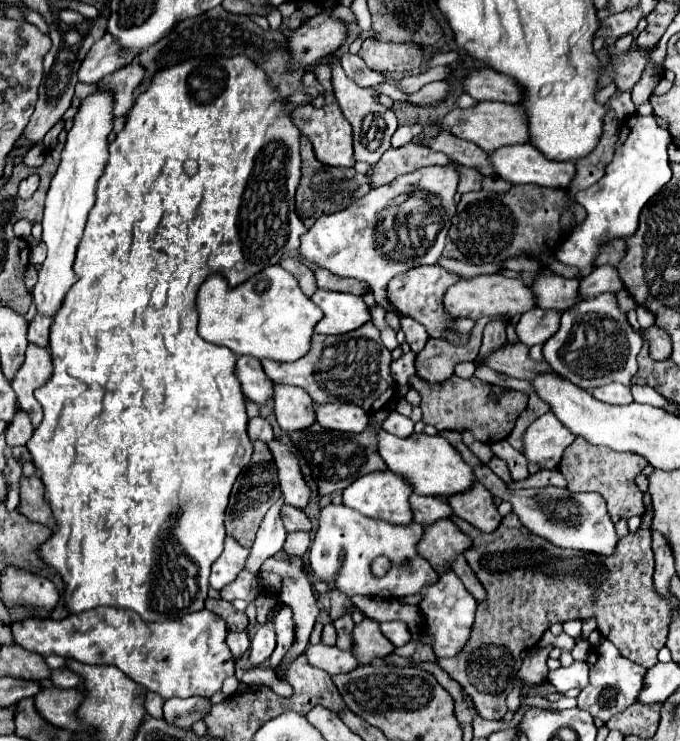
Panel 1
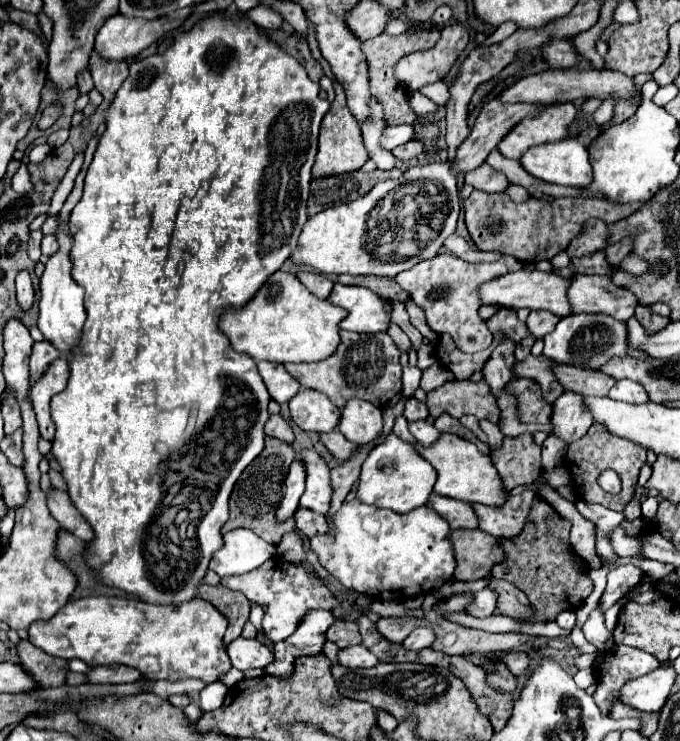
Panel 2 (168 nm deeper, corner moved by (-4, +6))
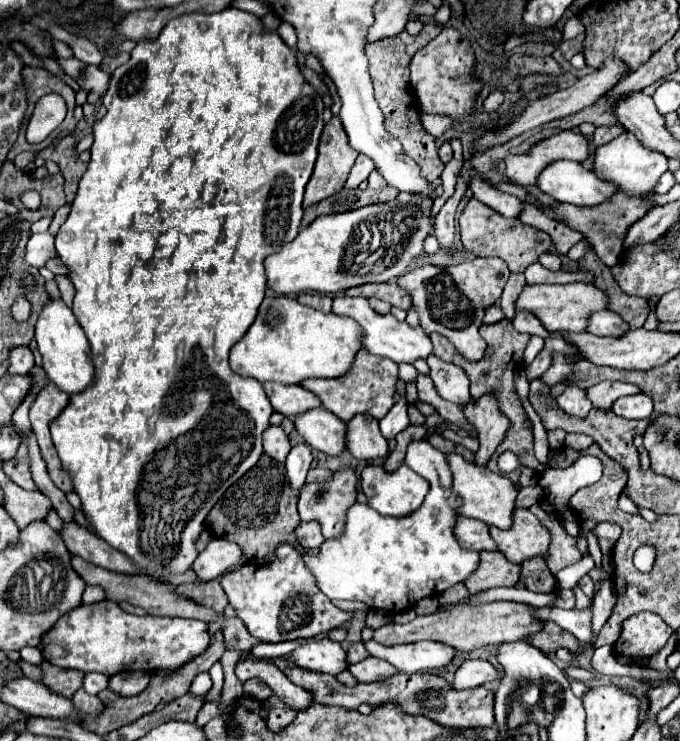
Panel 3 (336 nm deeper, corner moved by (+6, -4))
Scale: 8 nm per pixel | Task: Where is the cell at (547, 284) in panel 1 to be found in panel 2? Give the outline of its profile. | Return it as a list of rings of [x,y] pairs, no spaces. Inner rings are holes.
[[[574,275],[568,287],[572,313],[608,313],[626,321],[638,307],[638,297],[618,287],[606,275]]]

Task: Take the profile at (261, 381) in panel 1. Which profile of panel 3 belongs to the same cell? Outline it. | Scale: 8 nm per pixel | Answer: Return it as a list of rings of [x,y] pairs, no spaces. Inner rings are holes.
[[[264,383],[266,395],[274,407],[274,411],[290,417],[300,415],[310,409],[316,409],[322,405],[322,401],[304,387],[286,387],[282,383]]]

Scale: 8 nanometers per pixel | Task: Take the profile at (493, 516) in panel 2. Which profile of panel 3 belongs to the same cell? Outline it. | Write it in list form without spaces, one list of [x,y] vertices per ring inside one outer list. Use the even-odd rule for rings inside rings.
[[[516,509],[514,525],[506,531],[490,527],[490,535],[498,543],[500,553],[518,565],[532,557],[548,559],[550,531],[528,509]]]

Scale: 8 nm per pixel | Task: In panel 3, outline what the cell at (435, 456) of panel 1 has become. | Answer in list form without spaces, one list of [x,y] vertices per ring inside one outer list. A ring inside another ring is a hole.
[[[452,453],[448,455],[448,463],[454,475],[454,491],[462,497],[464,505],[460,507],[460,515],[464,517],[474,517],[480,519],[488,525],[494,525],[498,529],[506,529],[512,525],[512,515],[514,515],[514,501],[518,495],[518,487],[504,475],[492,473],[488,467],[478,467],[476,463],[466,463],[460,455]]]

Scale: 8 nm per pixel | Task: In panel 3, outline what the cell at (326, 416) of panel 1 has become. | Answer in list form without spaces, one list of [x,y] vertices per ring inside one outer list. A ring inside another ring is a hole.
[[[356,415],[348,423],[348,451],[356,459],[364,461],[388,457],[388,441],[380,433],[378,419],[370,415]]]

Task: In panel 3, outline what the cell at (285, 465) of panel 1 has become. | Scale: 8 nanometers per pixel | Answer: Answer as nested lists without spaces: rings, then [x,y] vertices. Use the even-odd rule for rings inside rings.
[[[338,467],[336,473],[324,481],[324,483],[308,483],[302,487],[300,491],[300,501],[298,501],[298,511],[300,511],[300,519],[302,521],[318,521],[322,525],[322,533],[326,539],[336,539],[342,535],[344,531],[344,523],[346,523],[346,511],[356,503],[356,471],[352,467]]]

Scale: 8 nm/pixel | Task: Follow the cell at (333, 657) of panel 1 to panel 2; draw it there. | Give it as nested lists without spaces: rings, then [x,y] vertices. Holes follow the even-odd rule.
[[[346,647],[338,649],[338,663],[344,667],[372,667],[378,663],[378,657],[372,655],[366,647]]]

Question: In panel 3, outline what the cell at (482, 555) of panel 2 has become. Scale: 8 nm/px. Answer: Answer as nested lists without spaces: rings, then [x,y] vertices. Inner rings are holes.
[[[484,551],[478,571],[474,571],[464,583],[472,595],[494,587],[514,587],[520,581],[520,569],[520,565],[510,563],[502,553]]]

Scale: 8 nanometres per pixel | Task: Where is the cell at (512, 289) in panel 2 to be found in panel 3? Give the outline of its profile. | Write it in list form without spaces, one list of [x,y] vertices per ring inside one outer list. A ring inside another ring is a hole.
[[[570,283],[570,285],[526,285],[516,301],[516,309],[532,311],[542,325],[550,331],[586,331],[588,319],[602,309],[608,309],[606,293],[594,285],[586,283]]]

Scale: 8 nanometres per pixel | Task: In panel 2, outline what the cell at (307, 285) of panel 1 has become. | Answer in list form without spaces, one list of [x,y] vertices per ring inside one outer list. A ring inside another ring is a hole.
[[[298,271],[296,277],[308,287],[310,293],[314,293],[320,299],[326,299],[334,285],[334,281],[328,275],[320,275],[320,273],[312,273],[312,271]]]

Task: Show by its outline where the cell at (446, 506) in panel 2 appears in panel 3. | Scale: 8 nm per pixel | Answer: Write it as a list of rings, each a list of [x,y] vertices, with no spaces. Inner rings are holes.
[[[458,517],[456,523],[456,537],[466,549],[476,551],[498,551],[498,545],[490,537],[488,525],[470,517]]]

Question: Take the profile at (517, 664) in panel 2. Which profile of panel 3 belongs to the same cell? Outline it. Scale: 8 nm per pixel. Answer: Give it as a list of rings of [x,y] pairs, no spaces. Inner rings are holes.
[[[464,661],[460,665],[460,669],[454,673],[452,687],[456,691],[472,689],[472,687],[480,687],[488,681],[494,681],[496,677],[498,677],[498,673],[492,667],[492,663],[488,663],[488,661]]]

